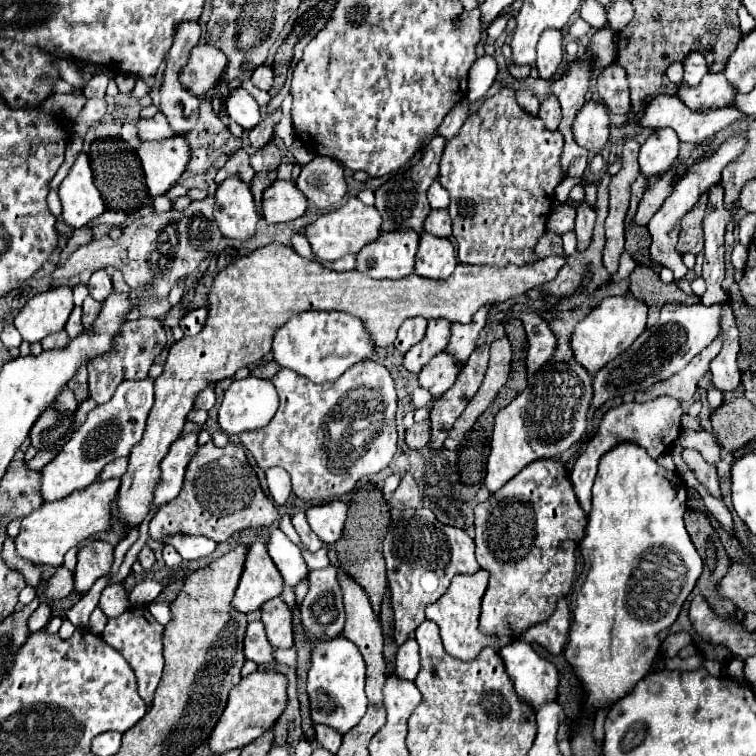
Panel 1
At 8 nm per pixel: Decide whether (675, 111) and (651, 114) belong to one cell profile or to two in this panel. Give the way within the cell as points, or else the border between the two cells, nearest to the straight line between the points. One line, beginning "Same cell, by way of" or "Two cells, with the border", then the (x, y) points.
Same cell, by way of (663, 114)

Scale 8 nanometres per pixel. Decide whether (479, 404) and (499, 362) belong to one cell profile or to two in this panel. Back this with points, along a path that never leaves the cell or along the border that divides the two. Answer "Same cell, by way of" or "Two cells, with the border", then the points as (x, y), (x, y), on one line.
Same cell, by way of (493, 383)

